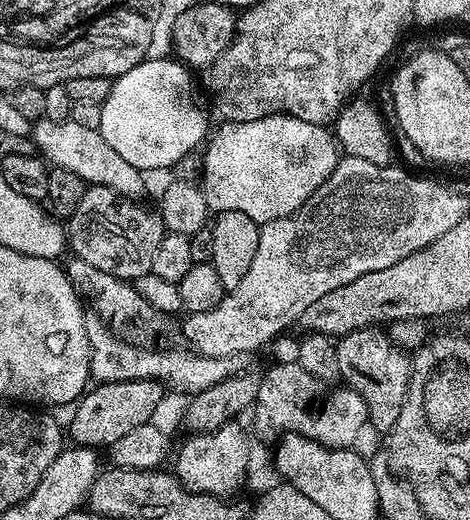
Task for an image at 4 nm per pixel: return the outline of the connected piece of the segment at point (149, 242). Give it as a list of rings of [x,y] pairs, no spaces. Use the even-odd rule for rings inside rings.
[[[88,186],[81,205],[66,220],[65,230],[70,250],[78,258],[118,279],[136,281],[151,273],[153,257],[165,234],[158,210],[142,207],[142,202],[127,199],[108,187]]]

